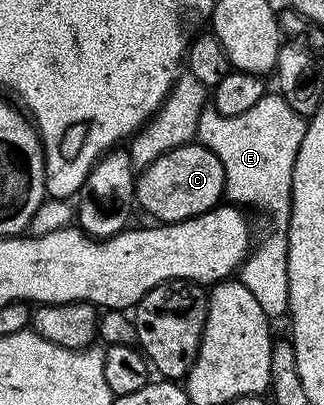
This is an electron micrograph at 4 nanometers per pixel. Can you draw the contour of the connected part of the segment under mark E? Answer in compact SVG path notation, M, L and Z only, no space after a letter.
M268 92L254 108L242 116L222 116L206 108L198 120L196 138L199 145L210 148L226 172L224 198L241 208L257 206L268 217L268 231L259 235L238 271L238 280L258 300L269 320L285 317L290 304L288 275L288 221L292 211L292 177L294 160L302 144L305 119L301 118L278 92Z

